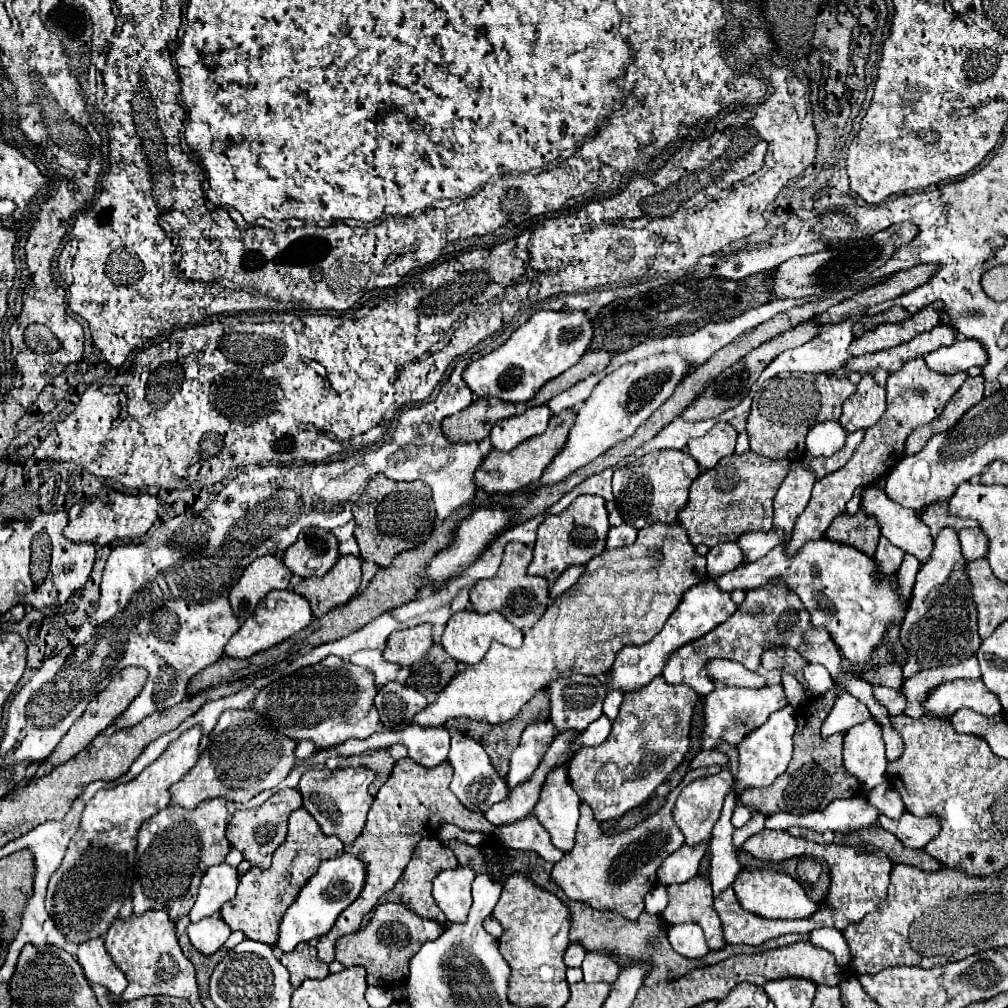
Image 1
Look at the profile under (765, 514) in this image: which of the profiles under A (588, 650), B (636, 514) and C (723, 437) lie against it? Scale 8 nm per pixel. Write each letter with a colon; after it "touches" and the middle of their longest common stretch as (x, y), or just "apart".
A: touches (686, 532)
B: touches (688, 496)
C: touches (717, 462)

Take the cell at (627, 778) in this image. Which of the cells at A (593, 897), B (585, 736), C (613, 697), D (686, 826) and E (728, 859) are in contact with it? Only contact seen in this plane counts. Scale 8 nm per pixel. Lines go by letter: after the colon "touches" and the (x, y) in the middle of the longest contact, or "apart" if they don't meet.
A: touches (592, 810)
B: touches (595, 746)
C: touches (618, 709)
D: apart
E: apart

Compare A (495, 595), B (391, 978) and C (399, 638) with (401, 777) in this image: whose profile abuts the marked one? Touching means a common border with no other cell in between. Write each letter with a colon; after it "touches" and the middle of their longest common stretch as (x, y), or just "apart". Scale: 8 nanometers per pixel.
A: apart
B: touches (339, 938)
C: apart

